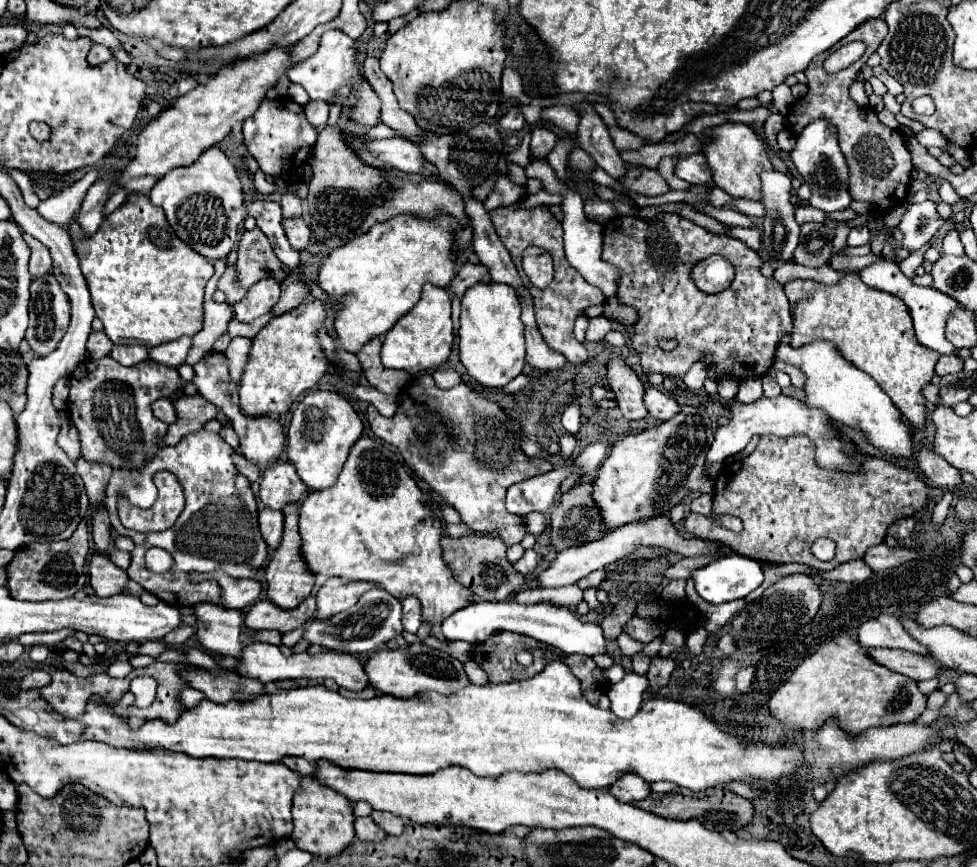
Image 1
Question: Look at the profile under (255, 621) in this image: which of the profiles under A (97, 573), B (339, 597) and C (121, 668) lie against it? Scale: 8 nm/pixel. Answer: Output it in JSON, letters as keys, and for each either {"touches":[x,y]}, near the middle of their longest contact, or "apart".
{"A":"apart","B":{"touches":[316,606]},"C":"apart"}

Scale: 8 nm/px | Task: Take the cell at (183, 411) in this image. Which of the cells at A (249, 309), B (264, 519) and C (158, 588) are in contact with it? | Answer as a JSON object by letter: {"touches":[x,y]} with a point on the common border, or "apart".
{"A":"apart","B":"apart","C":{"touches":[181,438]}}

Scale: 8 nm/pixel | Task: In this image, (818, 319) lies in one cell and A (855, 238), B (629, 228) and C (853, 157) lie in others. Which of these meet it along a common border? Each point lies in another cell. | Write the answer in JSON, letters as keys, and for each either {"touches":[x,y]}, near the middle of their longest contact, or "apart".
{"A":"apart","B":{"touches":[789,308]},"C":"apart"}

